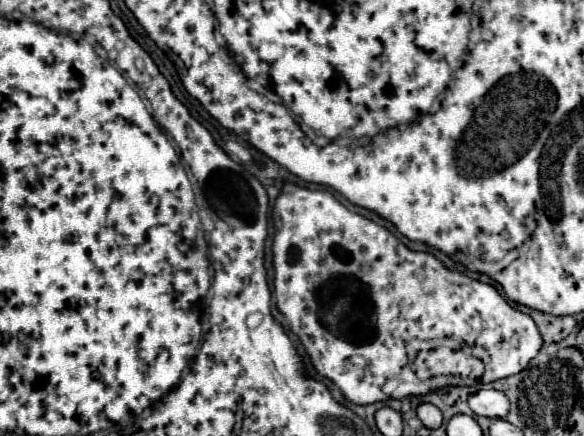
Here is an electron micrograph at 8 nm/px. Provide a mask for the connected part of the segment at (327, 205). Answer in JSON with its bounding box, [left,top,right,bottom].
[271,184,543,404]

